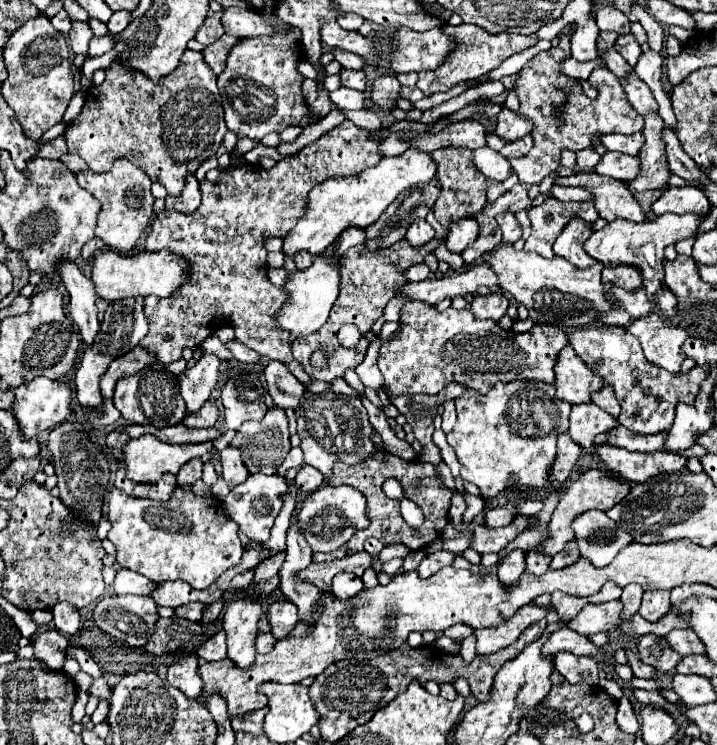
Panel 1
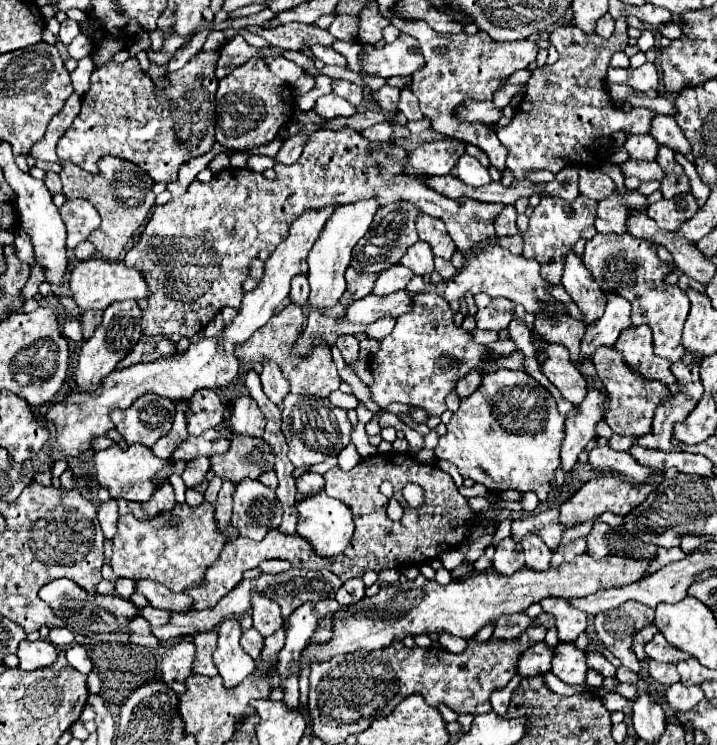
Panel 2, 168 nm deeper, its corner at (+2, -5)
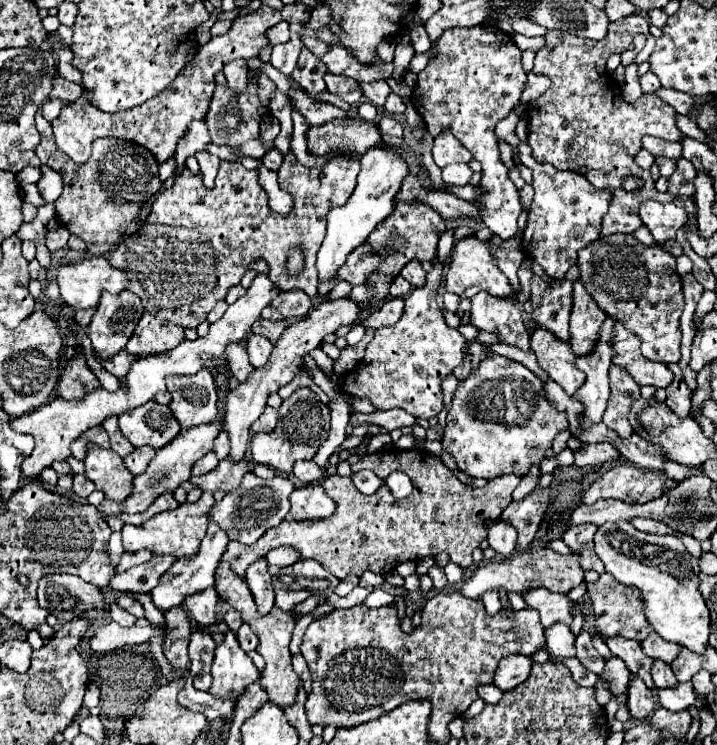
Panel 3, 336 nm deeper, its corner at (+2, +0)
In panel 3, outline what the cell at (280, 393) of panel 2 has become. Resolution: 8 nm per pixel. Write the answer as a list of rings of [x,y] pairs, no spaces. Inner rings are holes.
[[[249,335],[247,337],[247,353],[249,353],[249,359],[251,359],[251,365],[255,369],[263,367],[267,361],[269,361],[269,355],[273,351],[273,345],[267,337],[261,337],[261,335]]]

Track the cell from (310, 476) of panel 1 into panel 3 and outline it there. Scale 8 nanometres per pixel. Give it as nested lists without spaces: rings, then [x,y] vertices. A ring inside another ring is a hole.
[[[297,461],[297,465],[293,467],[293,475],[303,483],[303,485],[313,485],[323,481],[325,477],[325,467],[315,465],[313,461]]]

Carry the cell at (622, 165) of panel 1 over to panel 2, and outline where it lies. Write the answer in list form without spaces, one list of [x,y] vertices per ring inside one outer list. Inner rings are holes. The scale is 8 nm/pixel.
[[[629,160],[623,164],[623,172],[625,176],[637,176],[641,178],[643,182],[647,180],[663,180],[665,178],[665,172],[661,170],[661,166],[657,162],[647,162],[647,160]]]

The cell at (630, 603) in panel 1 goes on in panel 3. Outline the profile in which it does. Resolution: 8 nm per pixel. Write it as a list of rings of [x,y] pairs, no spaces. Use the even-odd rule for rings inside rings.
[[[603,573],[595,583],[587,585],[587,591],[593,603],[593,611],[595,611],[595,629],[601,633],[601,637],[621,635],[626,639],[637,639],[641,642],[653,631],[645,617],[643,597],[637,587],[621,585],[619,581],[613,579],[613,575]]]

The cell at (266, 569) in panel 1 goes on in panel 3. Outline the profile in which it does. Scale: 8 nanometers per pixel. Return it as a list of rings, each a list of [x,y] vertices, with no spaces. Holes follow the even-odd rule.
[[[281,547],[281,549],[273,549],[265,559],[269,565],[277,565],[277,567],[287,567],[293,565],[301,555],[297,555],[297,551],[293,547]]]

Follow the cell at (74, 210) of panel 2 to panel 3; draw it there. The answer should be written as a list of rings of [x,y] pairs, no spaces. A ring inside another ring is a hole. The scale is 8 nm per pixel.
[[[61,227],[61,229],[57,229],[55,233],[49,233],[49,237],[47,237],[47,247],[49,247],[49,251],[53,253],[53,251],[57,251],[57,249],[63,249],[65,245],[67,245],[67,239],[71,237],[71,231],[67,229],[67,227]]]

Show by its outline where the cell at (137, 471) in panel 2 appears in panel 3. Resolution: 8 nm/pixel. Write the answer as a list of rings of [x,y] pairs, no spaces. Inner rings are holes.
[[[89,443],[85,475],[105,493],[107,499],[125,501],[133,493],[133,473],[125,467],[123,457],[119,457],[113,449]]]

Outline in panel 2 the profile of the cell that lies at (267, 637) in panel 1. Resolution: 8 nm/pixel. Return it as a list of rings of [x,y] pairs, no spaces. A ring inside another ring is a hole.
[[[251,628],[251,630],[247,630],[247,632],[243,632],[243,636],[241,636],[241,648],[251,656],[251,658],[259,658],[259,654],[261,654],[261,650],[263,650],[263,636],[255,630],[255,628]]]

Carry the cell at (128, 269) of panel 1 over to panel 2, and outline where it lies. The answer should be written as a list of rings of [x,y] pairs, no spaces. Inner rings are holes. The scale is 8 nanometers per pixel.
[[[91,258],[87,262],[79,262],[71,270],[67,284],[71,290],[71,298],[81,310],[105,310],[115,300],[129,300],[129,298],[139,300],[149,296],[145,280],[141,278],[141,274],[137,274],[137,270],[127,268],[123,262],[111,262],[103,258]]]

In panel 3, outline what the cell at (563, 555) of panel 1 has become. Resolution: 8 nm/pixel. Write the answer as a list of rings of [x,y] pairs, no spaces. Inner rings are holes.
[[[591,523],[571,527],[563,533],[563,541],[571,551],[581,551],[581,549],[593,549],[593,535],[597,527]]]

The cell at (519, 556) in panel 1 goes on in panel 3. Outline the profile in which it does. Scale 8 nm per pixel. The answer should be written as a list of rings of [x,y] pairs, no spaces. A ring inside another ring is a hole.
[[[493,521],[493,525],[489,525],[487,541],[499,555],[511,557],[515,553],[515,545],[517,545],[517,533],[509,523]]]

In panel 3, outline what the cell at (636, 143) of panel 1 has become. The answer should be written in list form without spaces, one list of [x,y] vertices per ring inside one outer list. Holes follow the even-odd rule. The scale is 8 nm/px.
[[[645,135],[641,139],[641,143],[643,143],[643,149],[647,149],[651,155],[663,155],[663,157],[671,157],[671,159],[681,157],[679,143],[671,143],[671,141],[665,141],[659,137],[649,137],[649,135]]]

